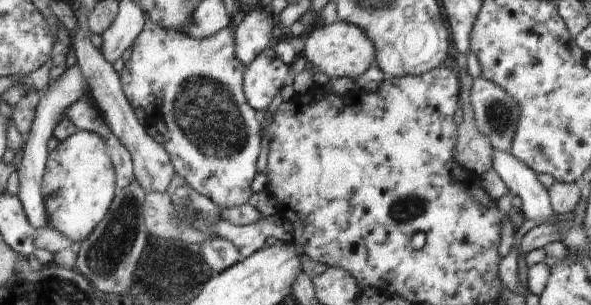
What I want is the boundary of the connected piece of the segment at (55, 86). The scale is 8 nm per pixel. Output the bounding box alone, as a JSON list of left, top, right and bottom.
[16,65,88,229]

